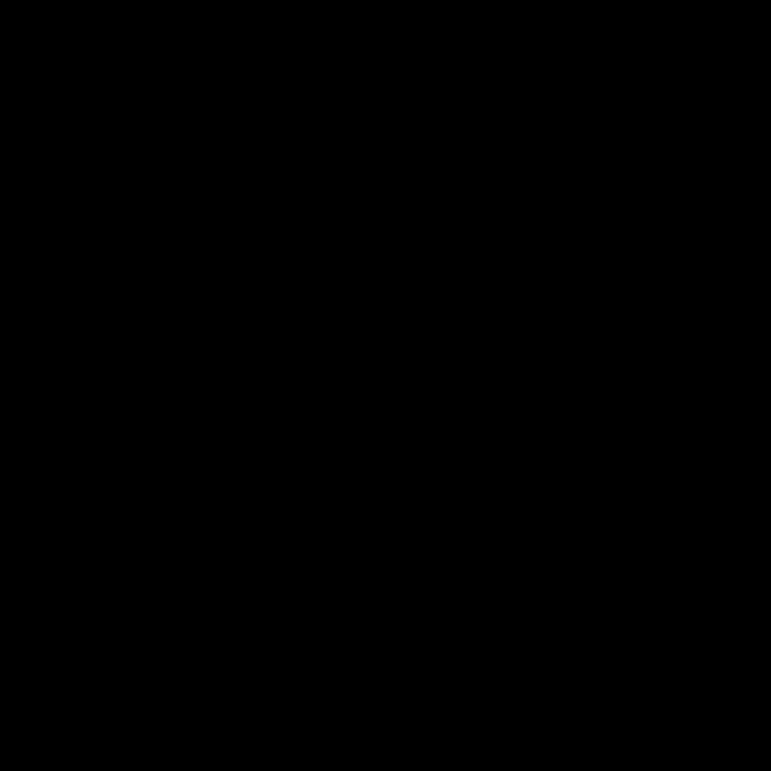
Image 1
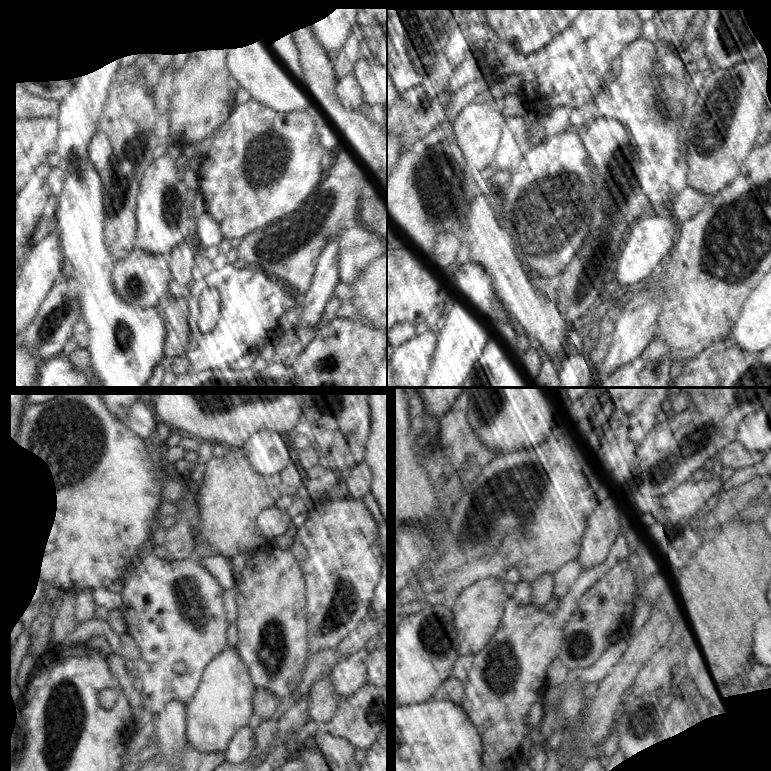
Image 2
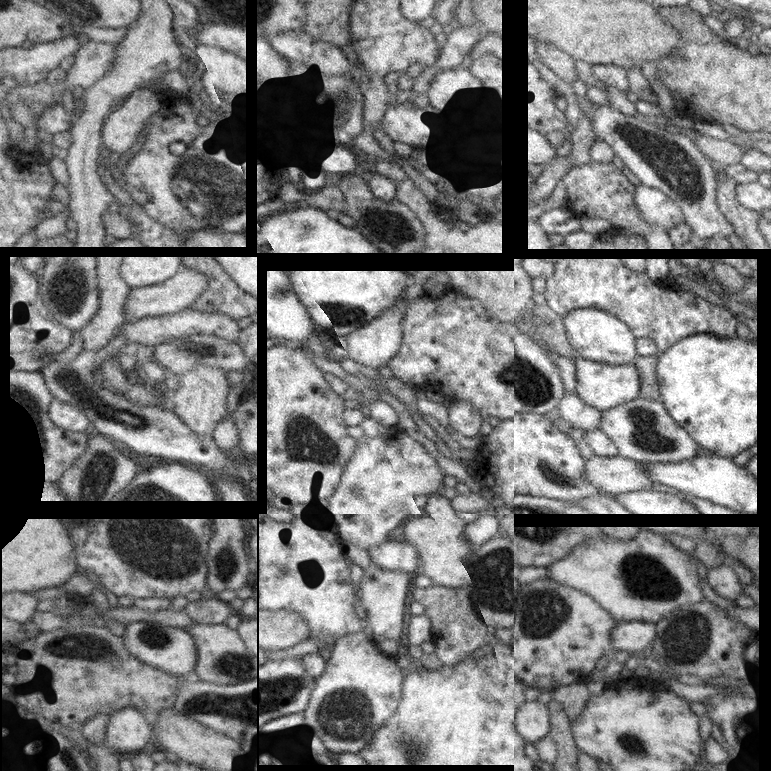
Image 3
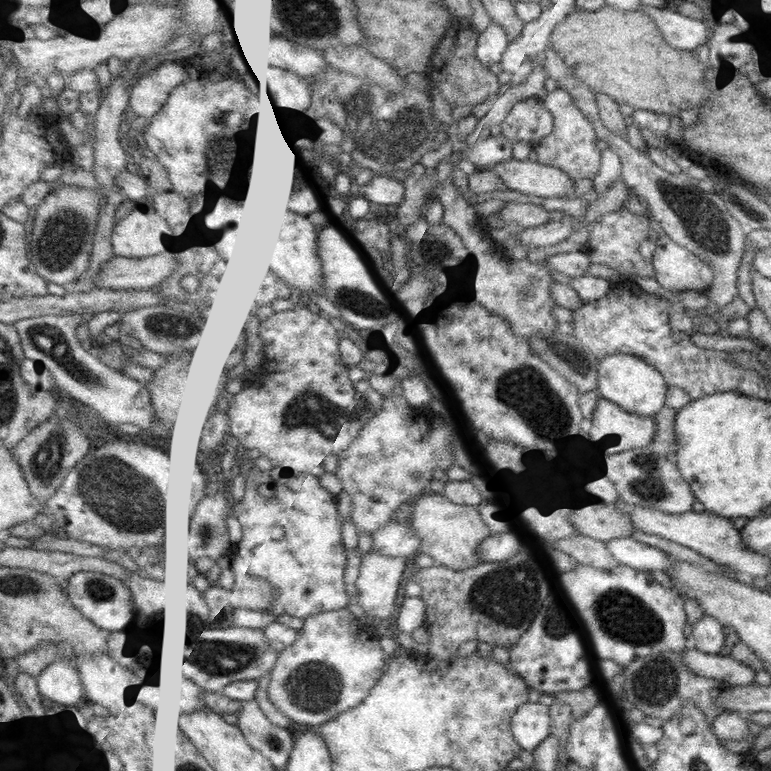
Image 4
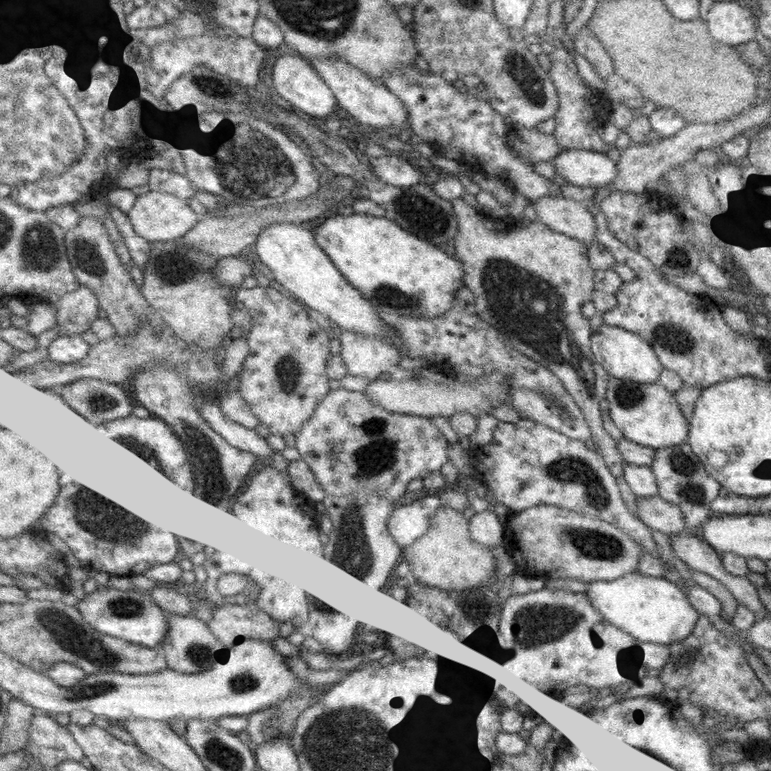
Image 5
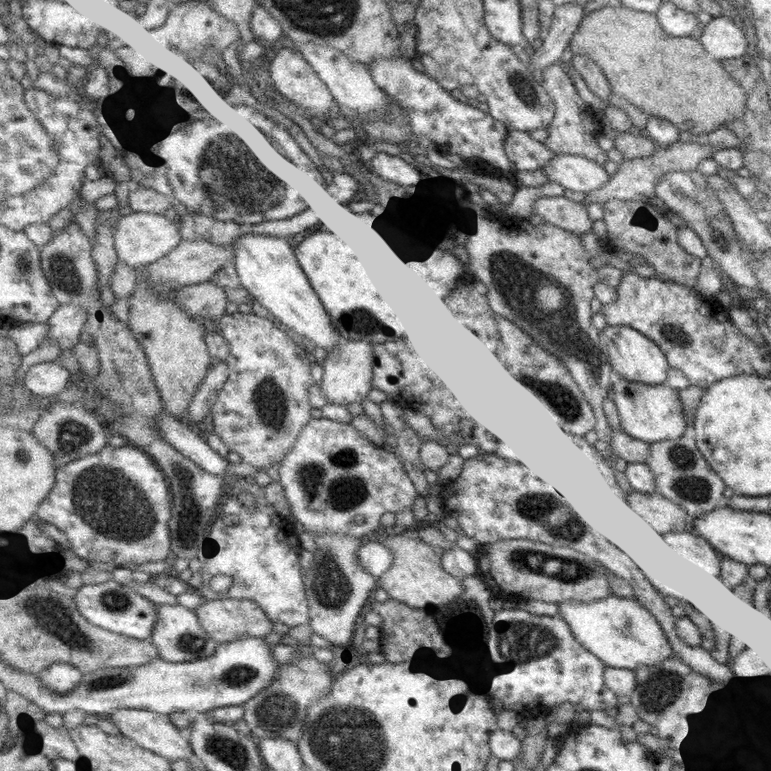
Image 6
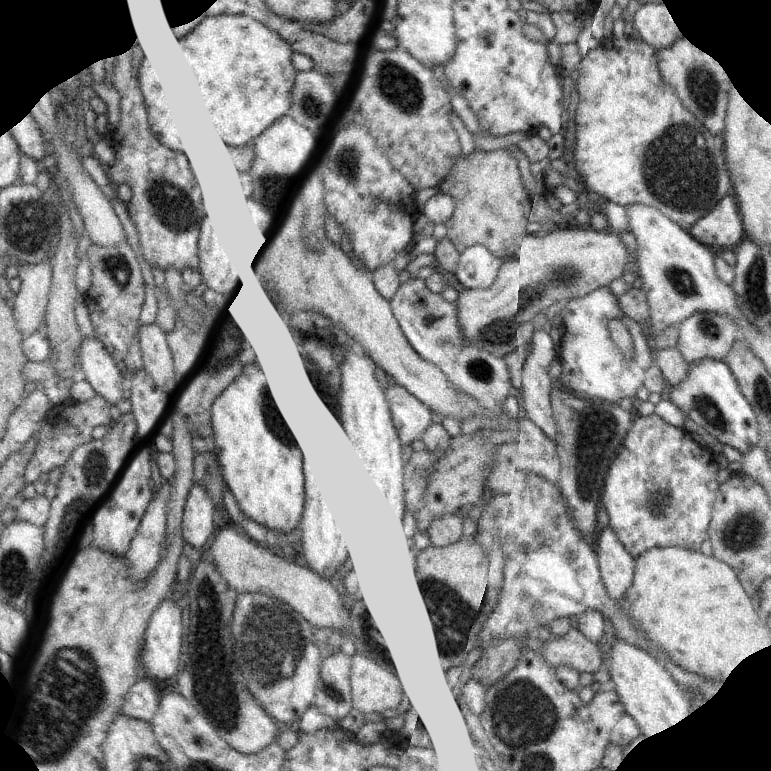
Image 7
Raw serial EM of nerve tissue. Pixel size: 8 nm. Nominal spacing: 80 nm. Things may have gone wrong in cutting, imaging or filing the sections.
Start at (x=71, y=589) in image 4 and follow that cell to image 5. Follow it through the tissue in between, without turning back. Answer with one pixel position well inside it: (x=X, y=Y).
(x=131, y=615)

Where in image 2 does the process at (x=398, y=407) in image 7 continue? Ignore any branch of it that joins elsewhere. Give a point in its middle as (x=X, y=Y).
(x=410, y=364)

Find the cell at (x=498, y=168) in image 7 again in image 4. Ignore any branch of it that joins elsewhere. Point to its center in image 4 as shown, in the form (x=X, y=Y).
(x=453, y=533)

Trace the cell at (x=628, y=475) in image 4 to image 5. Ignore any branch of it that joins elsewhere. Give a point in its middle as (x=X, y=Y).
(x=681, y=480)

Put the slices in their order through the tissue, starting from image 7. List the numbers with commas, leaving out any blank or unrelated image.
7, 2, 5, 6, 3, 4

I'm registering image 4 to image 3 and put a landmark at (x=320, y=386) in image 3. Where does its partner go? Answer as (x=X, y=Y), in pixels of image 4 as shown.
(x=335, y=353)

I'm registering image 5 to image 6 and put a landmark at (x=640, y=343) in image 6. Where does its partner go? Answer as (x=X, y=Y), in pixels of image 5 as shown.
(x=633, y=347)

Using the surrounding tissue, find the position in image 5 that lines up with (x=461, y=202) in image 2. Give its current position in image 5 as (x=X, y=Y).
(x=199, y=246)

